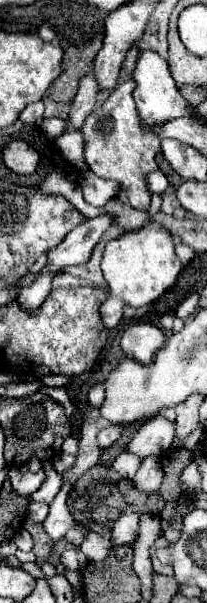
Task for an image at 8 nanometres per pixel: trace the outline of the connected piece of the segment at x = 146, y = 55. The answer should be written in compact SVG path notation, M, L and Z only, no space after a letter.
M145 49L145 51L139 53L135 71L131 73L131 79L135 81L133 99L135 99L135 103L137 103L137 111L141 113L143 127L145 127L147 131L151 131L151 127L153 127L155 123L163 123L163 121L167 121L167 119L183 117L183 115L189 115L189 113L191 113L189 103L179 95L177 85L175 85L173 77L169 75L167 61L165 61L157 51Z

